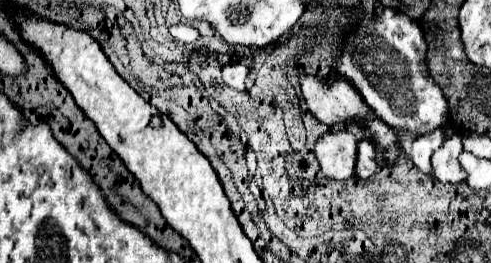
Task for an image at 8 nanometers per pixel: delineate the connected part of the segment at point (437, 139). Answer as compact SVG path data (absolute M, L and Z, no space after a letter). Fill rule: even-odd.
M437 127L435 131L413 139L413 149L411 149L413 163L415 163L423 173L427 173L427 175L431 175L431 177L433 177L433 171L431 171L431 155L443 145L443 141L445 141L443 127Z

